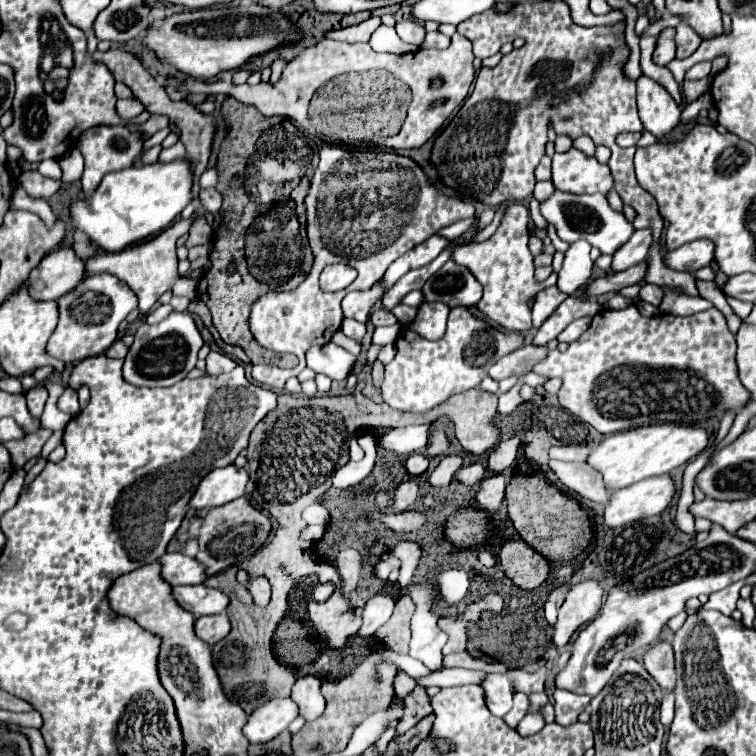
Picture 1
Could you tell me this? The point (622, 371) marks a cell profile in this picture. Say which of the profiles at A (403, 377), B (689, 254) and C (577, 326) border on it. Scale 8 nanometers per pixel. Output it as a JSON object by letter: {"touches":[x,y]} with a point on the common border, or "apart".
{"A":{"touches":[540,361]},"B":"apart","C":{"touches":[583,332]}}

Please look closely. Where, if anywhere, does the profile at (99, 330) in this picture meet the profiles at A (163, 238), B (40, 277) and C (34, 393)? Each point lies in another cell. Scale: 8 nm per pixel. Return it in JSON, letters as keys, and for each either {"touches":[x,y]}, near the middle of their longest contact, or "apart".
{"A":{"touches":[119,279]},"B":{"touches":[71,288]},"C":"apart"}

